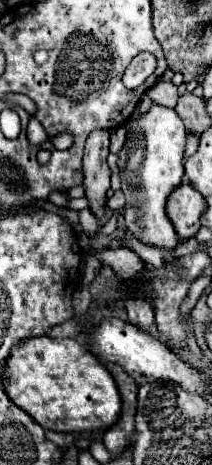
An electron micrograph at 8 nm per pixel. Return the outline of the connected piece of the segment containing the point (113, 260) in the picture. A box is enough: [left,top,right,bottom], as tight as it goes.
[90,247,142,283]

